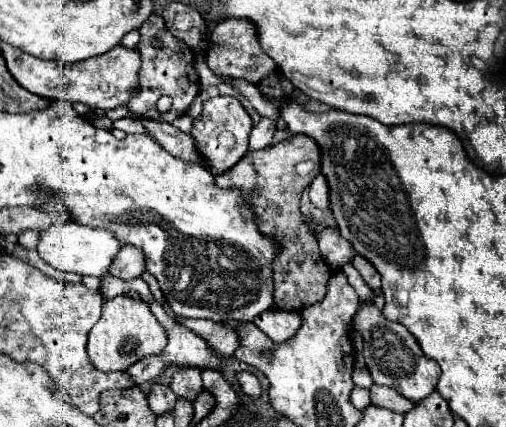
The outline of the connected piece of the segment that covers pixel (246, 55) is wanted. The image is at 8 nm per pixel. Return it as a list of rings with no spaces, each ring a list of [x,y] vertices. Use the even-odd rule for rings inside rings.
[[[227,18],[219,22],[211,32],[211,48],[207,50],[207,66],[217,76],[231,76],[231,78],[243,78],[247,82],[257,84],[263,80],[271,70],[275,70],[275,62],[261,50],[259,34],[255,30],[255,24],[247,18]]]

